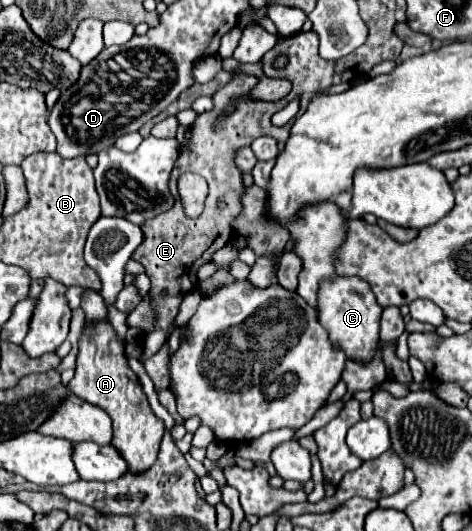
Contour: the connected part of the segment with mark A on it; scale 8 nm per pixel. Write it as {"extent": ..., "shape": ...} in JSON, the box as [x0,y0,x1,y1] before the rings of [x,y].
{"extent":[68,319,164,471],"shape":[[[102,319],[84,325],[78,347],[80,351],[76,361],[76,375],[68,383],[70,391],[96,407],[102,407],[110,415],[114,423],[112,445],[124,455],[130,471],[144,471],[144,467],[150,467],[156,461],[164,423],[154,415],[140,379],[128,365],[124,341],[118,339],[112,323]]]}

